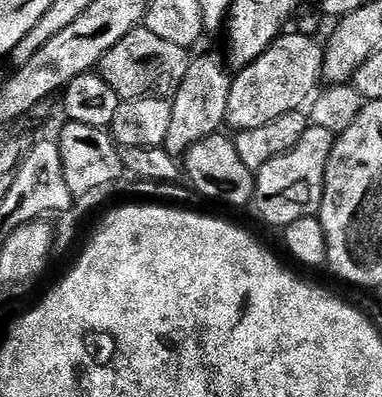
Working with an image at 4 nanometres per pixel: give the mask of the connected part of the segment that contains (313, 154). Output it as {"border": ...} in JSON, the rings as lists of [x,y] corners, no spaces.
{"border":[[[309,125],[294,149],[290,149],[279,159],[271,159],[266,165],[262,165],[260,171],[255,172],[254,207],[260,210],[260,215],[266,222],[273,223],[277,229],[283,229],[302,217],[319,216],[324,200],[326,169],[337,138],[338,135],[330,129]]]}

